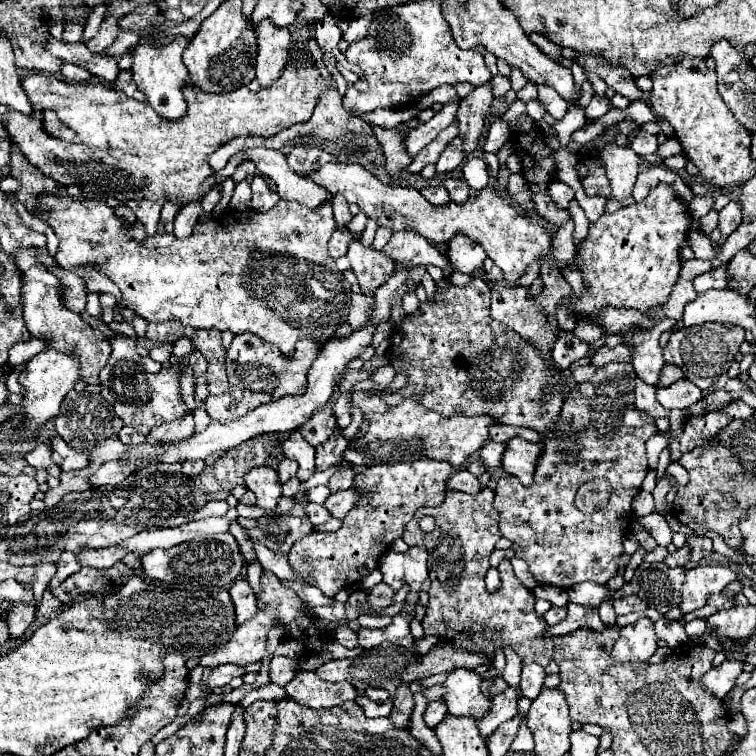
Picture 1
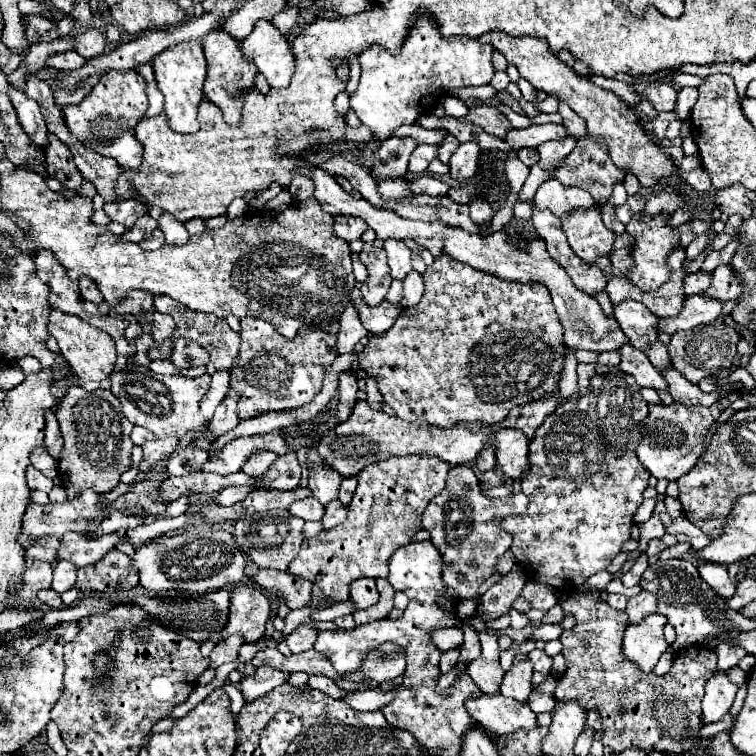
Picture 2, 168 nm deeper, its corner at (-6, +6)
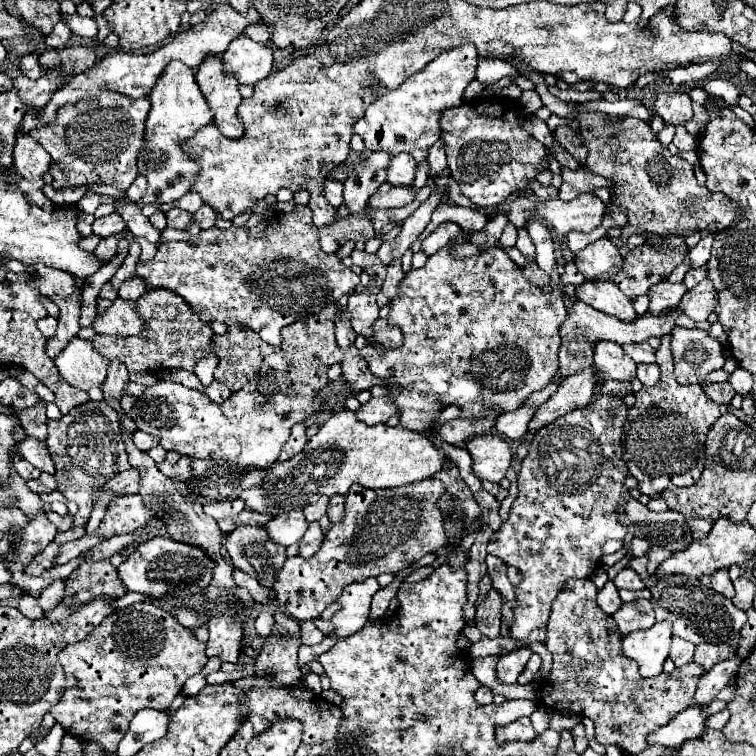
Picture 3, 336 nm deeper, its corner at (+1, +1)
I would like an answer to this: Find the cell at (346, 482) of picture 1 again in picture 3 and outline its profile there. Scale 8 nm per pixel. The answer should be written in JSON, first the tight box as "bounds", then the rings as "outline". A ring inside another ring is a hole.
{"bounds":[328,495,346,523],"outline":[[[334,495],[334,497],[330,499],[328,517],[330,517],[332,523],[338,523],[338,521],[342,519],[342,515],[344,515],[344,499],[346,499],[346,495]]]}

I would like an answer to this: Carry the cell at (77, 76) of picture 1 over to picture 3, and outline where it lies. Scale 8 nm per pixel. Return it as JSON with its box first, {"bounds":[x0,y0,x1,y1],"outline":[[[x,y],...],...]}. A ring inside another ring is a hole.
{"bounds":[18,53,46,79],"outline":[[[28,53],[28,55],[20,57],[18,67],[22,69],[22,75],[26,75],[30,79],[38,79],[38,77],[42,77],[46,73],[46,69],[38,63],[38,55],[34,55],[34,53]]]}

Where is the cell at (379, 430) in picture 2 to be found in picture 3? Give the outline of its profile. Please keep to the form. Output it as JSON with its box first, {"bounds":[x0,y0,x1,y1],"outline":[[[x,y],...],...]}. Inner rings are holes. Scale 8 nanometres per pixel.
{"bounds":[240,409,448,515],"outline":[[[344,409],[320,427],[302,453],[290,461],[272,463],[266,469],[262,485],[242,491],[240,497],[246,501],[246,509],[280,515],[282,511],[292,511],[296,507],[302,509],[306,503],[314,503],[318,493],[328,497],[338,493],[346,495],[354,483],[384,489],[422,481],[434,477],[442,469],[444,461],[448,461],[446,453],[426,435],[404,427],[390,427],[386,423],[366,425],[356,419],[354,411]]]}

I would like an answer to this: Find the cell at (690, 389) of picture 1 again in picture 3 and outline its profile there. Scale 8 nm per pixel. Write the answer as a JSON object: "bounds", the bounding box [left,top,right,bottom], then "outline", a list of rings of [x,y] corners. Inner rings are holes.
{"bounds":[700,381,736,405],"outline":[[[728,381],[726,383],[700,383],[700,387],[706,393],[706,397],[710,397],[710,401],[724,403],[724,405],[730,405],[732,397],[736,395],[734,387]]]}

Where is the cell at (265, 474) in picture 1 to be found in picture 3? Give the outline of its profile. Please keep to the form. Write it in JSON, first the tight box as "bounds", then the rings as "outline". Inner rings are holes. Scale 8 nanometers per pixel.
{"bounds":[130,381,320,473],"outline":[[[158,381],[152,387],[146,387],[144,393],[138,397],[134,403],[130,417],[136,421],[136,427],[148,435],[154,435],[160,439],[160,445],[168,451],[178,451],[182,455],[192,455],[198,459],[216,459],[216,461],[230,461],[242,473],[248,469],[268,469],[270,463],[278,459],[278,453],[282,445],[290,437],[290,427],[296,423],[302,423],[310,413],[318,411],[320,405],[316,403],[316,391],[312,391],[308,385],[292,385],[288,389],[288,395],[276,393],[270,399],[260,397],[252,385],[246,385],[244,389],[232,393],[222,405],[214,403],[206,393],[188,389],[180,383],[168,383],[168,381]]]}

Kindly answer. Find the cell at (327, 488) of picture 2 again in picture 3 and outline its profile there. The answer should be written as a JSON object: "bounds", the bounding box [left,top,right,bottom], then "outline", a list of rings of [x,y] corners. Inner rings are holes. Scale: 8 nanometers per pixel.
{"bounds":[304,497,330,531],"outline":[[[320,497],[316,503],[310,503],[310,505],[304,507],[306,519],[308,519],[308,521],[318,521],[324,531],[328,531],[328,527],[330,527],[330,521],[328,521],[328,515],[326,515],[328,503],[330,503],[328,497]]]}

